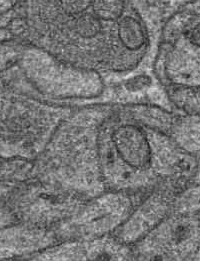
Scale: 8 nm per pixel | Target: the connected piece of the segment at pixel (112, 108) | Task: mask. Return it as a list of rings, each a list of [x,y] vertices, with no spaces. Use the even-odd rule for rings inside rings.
[[[93,105],[75,110],[73,115],[61,122],[44,151],[33,162],[33,180],[52,186],[68,193],[76,193],[85,201],[90,201],[107,191],[98,154],[98,136],[100,126],[112,116],[128,116],[144,125],[162,133],[169,133],[175,121],[175,116],[152,105]]]

